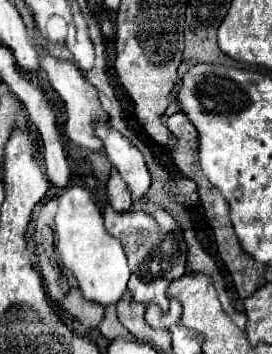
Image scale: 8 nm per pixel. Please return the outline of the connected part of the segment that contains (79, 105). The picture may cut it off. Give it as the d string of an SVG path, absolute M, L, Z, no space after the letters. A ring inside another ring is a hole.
M43 53L41 55L41 69L45 71L51 87L61 95L61 99L65 101L65 109L67 109L67 123L65 123L65 133L67 137L79 145L79 147L87 147L87 149L93 149L93 151L101 151L103 149L103 143L101 139L95 135L93 131L93 125L97 121L107 121L107 115L101 107L101 101L99 101L99 91L87 83L87 79L81 75L81 71L69 63L69 61L61 61L49 53Z

